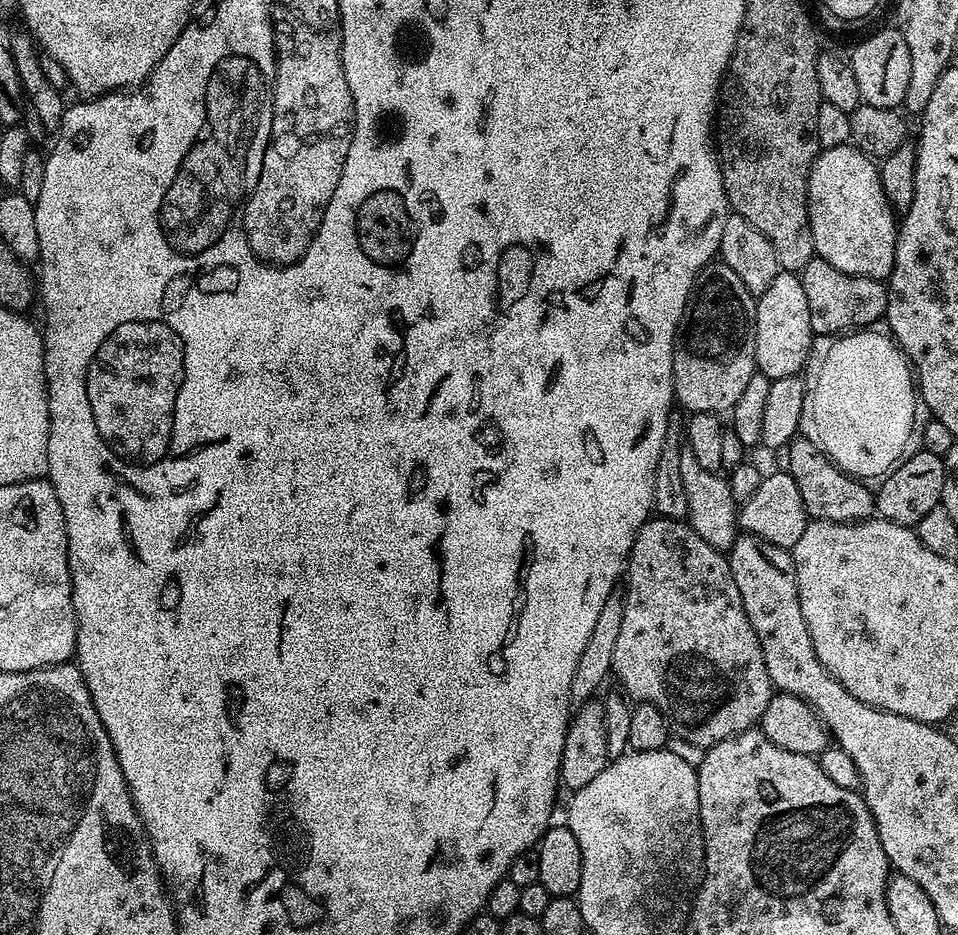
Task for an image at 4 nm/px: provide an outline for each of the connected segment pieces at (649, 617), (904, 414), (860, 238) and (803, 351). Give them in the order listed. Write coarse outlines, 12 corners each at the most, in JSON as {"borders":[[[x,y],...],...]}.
{"borders":[[[661,515],[611,675],[699,750],[774,693],[725,553]],[[859,330],[816,384],[824,455],[883,478],[928,407],[899,344]],[[823,149],[808,175],[819,259],[887,281],[898,216],[875,159]],[[781,271],[756,302],[767,380],[803,373],[814,333],[806,290]]]}

